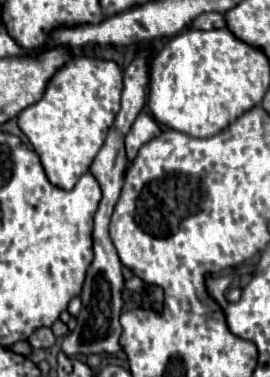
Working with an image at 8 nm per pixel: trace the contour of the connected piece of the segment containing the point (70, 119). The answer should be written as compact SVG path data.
M77 55L49 79L43 97L17 115L19 129L31 141L53 185L73 189L77 179L89 171L91 161L105 143L107 129L119 113L121 91L123 77L115 61Z

